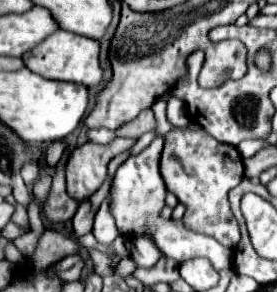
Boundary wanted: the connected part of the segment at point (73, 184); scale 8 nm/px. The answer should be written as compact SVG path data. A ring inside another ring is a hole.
M117 137L113 143L109 145L97 145L87 141L85 145L77 147L65 167L66 188L69 196L73 199L89 199L91 193L95 193L95 189L101 187L101 183L105 181L107 175L107 163L131 149L135 143L135 139L123 139Z

